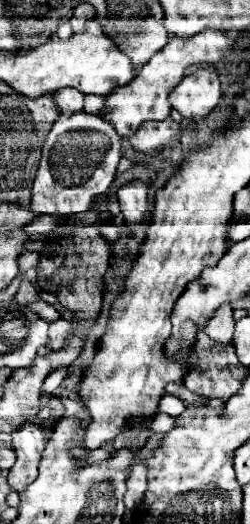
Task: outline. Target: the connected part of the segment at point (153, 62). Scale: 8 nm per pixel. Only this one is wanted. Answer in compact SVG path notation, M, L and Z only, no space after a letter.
M204 30L190 38L172 36L168 40L168 44L158 54L154 54L148 64L144 64L144 68L138 72L138 76L132 82L128 82L126 86L116 86L110 92L110 96L106 100L106 112L102 116L108 122L112 122L112 126L118 130L120 136L128 138L130 134L134 134L134 130L138 130L138 126L142 122L168 118L170 90L174 90L174 86L182 80L184 70L188 66L192 66L192 64L218 66L232 54L234 54L234 40L226 32L220 32L220 30Z

